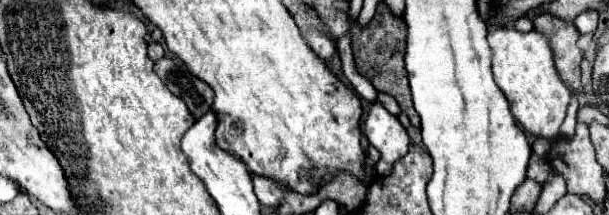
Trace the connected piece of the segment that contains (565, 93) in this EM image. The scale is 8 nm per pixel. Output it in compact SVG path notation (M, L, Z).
M497 27L487 35L489 47L493 51L493 77L499 89L505 93L511 105L511 113L517 123L535 137L555 137L565 119L567 105L571 101L571 91L559 79L549 41L537 33L521 33L513 27Z

